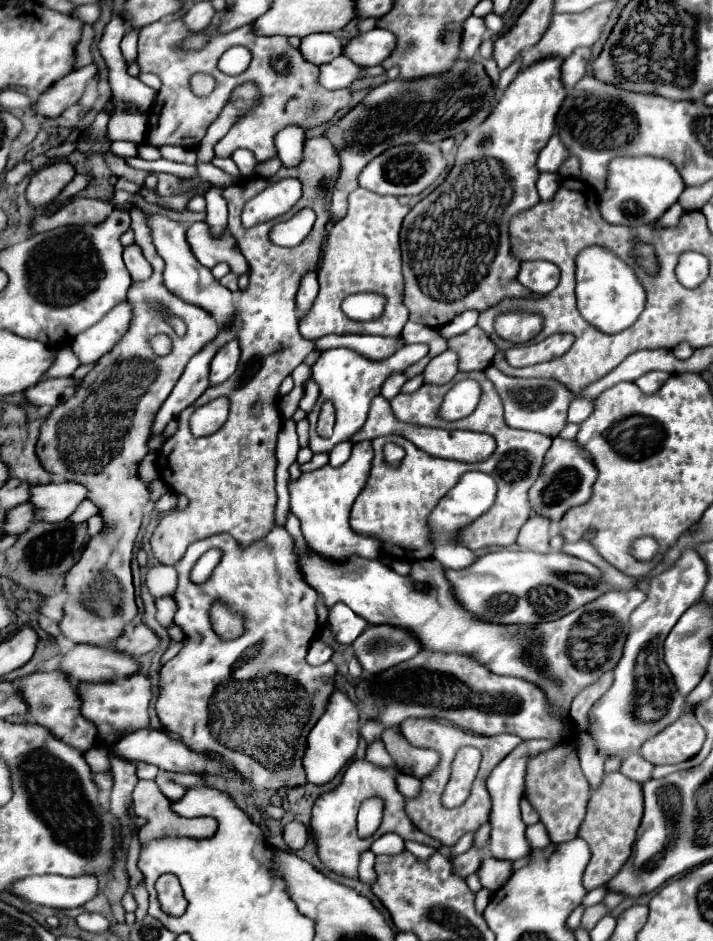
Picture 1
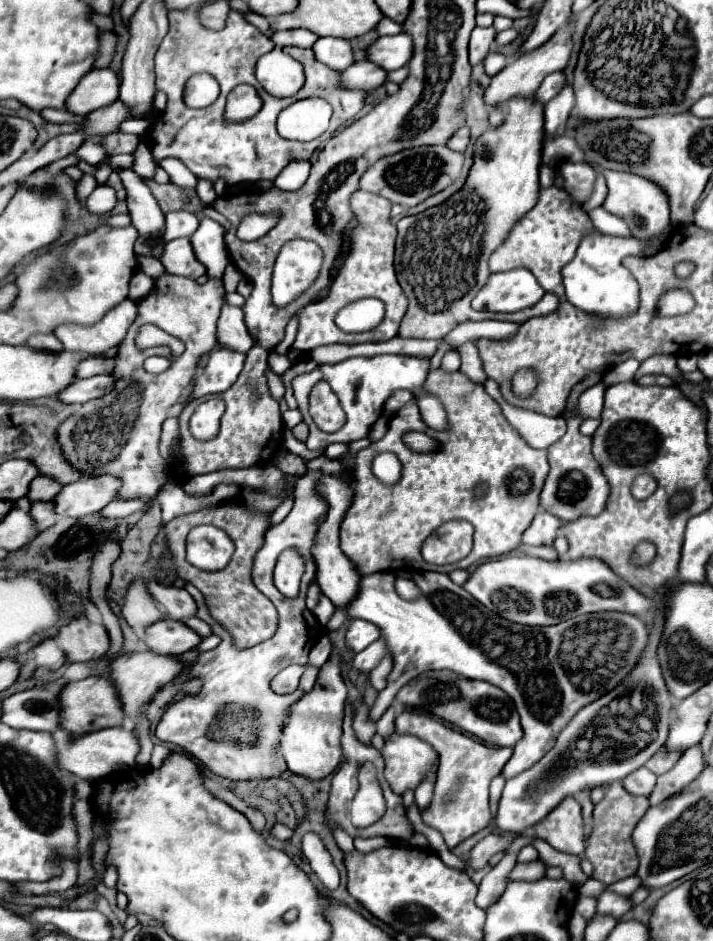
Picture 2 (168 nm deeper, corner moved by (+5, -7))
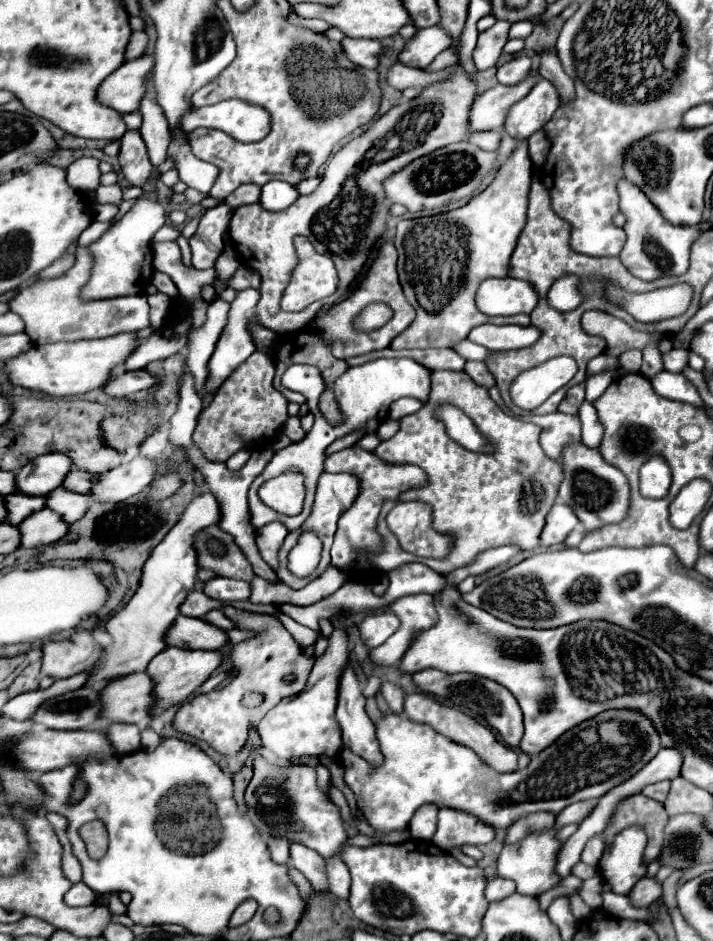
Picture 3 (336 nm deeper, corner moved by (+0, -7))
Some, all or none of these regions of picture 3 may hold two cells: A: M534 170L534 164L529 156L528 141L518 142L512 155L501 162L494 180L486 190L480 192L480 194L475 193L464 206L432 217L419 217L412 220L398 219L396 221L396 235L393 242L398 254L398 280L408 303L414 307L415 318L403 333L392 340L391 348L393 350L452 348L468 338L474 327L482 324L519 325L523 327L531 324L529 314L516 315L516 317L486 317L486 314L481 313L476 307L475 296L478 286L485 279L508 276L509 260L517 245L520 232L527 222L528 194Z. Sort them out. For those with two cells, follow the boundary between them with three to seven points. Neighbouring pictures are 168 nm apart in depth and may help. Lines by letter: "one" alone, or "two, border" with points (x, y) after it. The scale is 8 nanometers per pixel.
A: one

